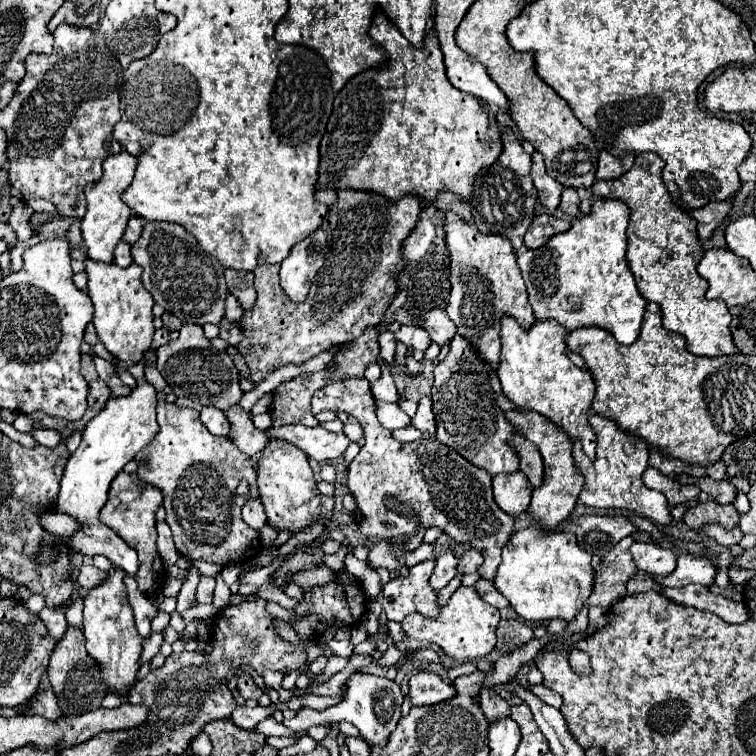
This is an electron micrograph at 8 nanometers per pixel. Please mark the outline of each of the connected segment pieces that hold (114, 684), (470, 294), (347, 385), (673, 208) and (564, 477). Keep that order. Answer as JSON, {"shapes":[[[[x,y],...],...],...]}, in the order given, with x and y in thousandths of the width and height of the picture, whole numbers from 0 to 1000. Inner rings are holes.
{"shapes":[[[[160,751],[144,754],[142,765],[131,775],[120,778],[110,791],[110,841],[115,847],[115,862],[131,873],[136,884],[136,899],[142,899],[144,913],[157,918],[176,905],[184,884],[181,873],[189,860],[189,847],[179,833],[176,807],[168,794],[163,762],[165,757]]],[[[589,280],[589,320],[594,328],[594,399],[591,418],[604,429],[610,444],[631,455],[636,471],[657,487],[660,479],[660,423],[665,415],[684,421],[692,431],[702,431],[708,418],[697,397],[694,370],[684,352],[684,336],[676,320],[657,310],[636,310],[623,294],[615,294],[602,280]]],[[[462,500],[462,503],[440,505],[440,521],[433,521],[433,511],[419,516],[411,526],[411,542],[462,545],[475,556],[475,561],[483,569],[483,590],[464,608],[462,624],[459,624],[459,643],[470,656],[475,677],[485,683],[485,688],[480,688],[480,704],[478,704],[483,706],[483,712],[493,717],[501,717],[501,714],[530,717],[530,712],[536,712],[538,706],[552,704],[554,696],[581,696],[602,717],[620,717],[626,725],[636,728],[642,743],[634,749],[634,759],[642,767],[652,767],[655,751],[660,749],[660,741],[663,741],[663,725],[679,706],[679,685],[655,667],[652,643],[649,643],[652,630],[644,622],[631,619],[628,614],[620,614],[620,608],[615,608],[610,601],[591,593],[581,582],[573,582],[557,590],[557,601],[549,585],[541,585],[541,587],[525,585],[517,577],[517,571],[501,561],[496,550],[496,532],[491,524],[491,513],[483,500]]],[[[848,201],[832,228],[813,238],[787,238],[782,246],[790,262],[824,265],[832,278],[832,331],[829,347],[840,365],[848,389],[874,405],[877,431],[909,447],[909,463],[925,471],[954,471],[975,466],[964,426],[967,415],[956,397],[935,397],[933,386],[938,373],[925,365],[922,349],[930,339],[930,325],[922,315],[922,294],[882,254],[874,225],[880,214],[866,201]]],[[[676,542],[668,550],[671,550],[671,556],[676,556],[676,561],[681,561],[689,569],[689,574],[694,579],[700,579],[716,595],[716,603],[721,611],[721,632],[718,632],[718,643],[705,648],[700,677],[705,680],[705,685],[710,685],[721,696],[721,701],[731,701],[742,688],[747,688],[755,680],[755,675],[763,664],[763,656],[771,646],[771,635],[774,635],[758,608],[755,577],[742,563],[737,563],[734,558],[724,556],[721,550],[716,550],[713,545],[705,545],[705,542],[702,545]]]]}

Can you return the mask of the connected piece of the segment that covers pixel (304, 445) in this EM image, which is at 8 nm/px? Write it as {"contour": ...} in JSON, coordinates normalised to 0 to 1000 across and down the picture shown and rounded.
{"contour":[[[385,561],[374,566],[356,566],[353,577],[390,587],[409,606],[417,606],[425,614],[448,606],[462,590],[462,579],[454,571],[435,571],[427,563],[411,566],[401,561]]]}

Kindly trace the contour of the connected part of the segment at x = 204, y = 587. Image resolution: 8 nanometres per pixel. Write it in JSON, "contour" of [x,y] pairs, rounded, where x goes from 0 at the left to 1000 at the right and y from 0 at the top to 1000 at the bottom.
{"contour":[[[266,762],[266,770],[261,775],[261,796],[263,799],[279,799],[282,780],[284,780],[284,765]]]}

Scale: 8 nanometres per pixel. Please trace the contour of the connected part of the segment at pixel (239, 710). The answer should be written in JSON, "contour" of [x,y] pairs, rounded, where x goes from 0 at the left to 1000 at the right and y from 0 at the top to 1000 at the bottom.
{"contour":[[[313,934],[311,942],[306,944],[306,952],[311,960],[321,963],[321,966],[335,966],[348,950],[353,947],[361,947],[361,937],[345,937],[345,934],[337,934],[337,937],[329,937],[329,934]]]}

